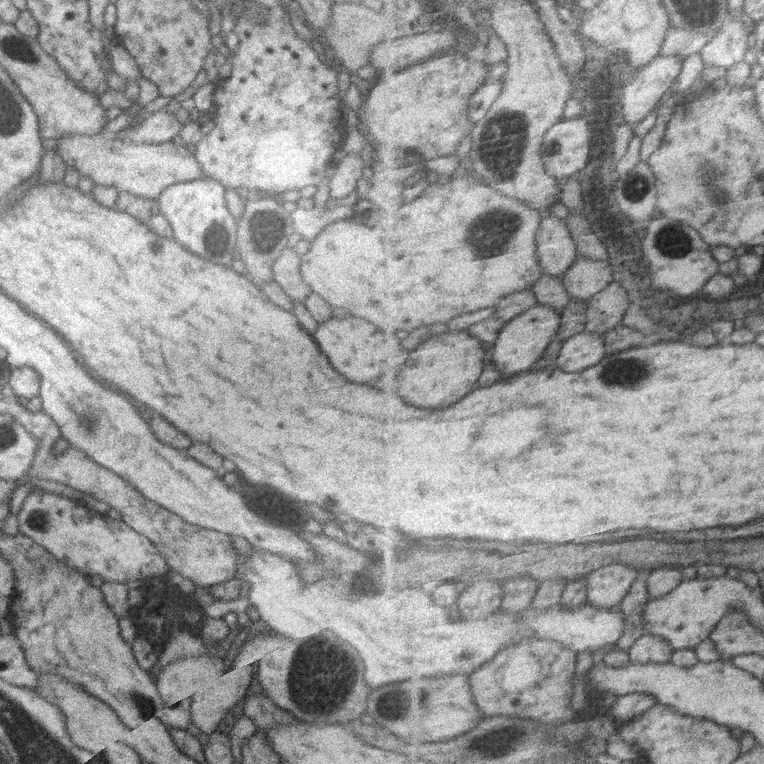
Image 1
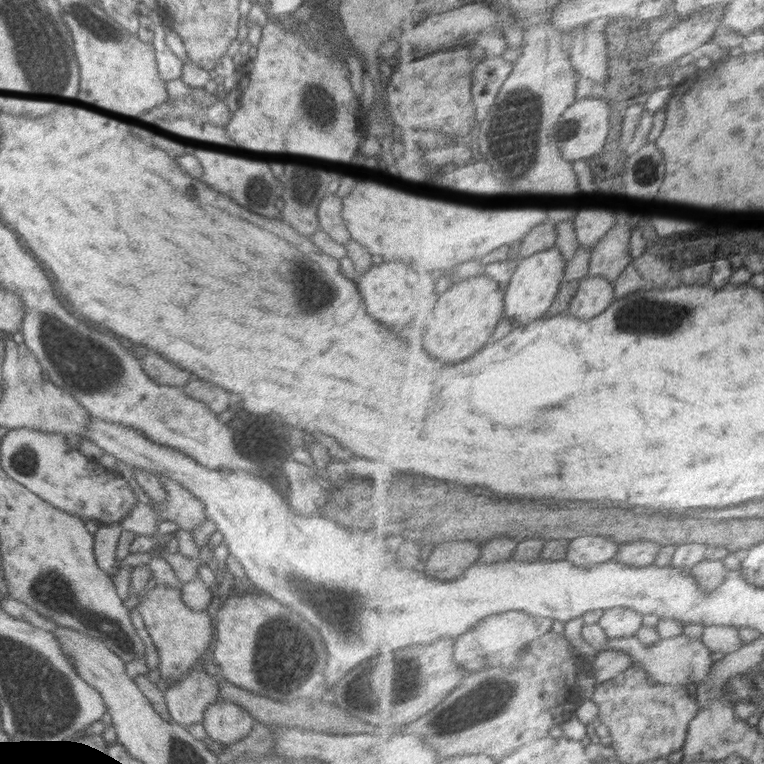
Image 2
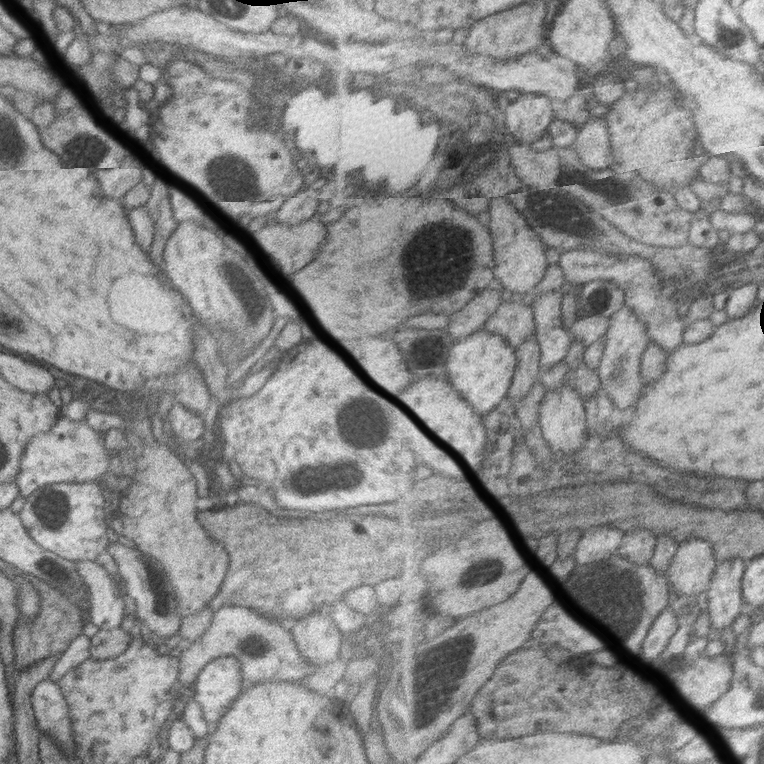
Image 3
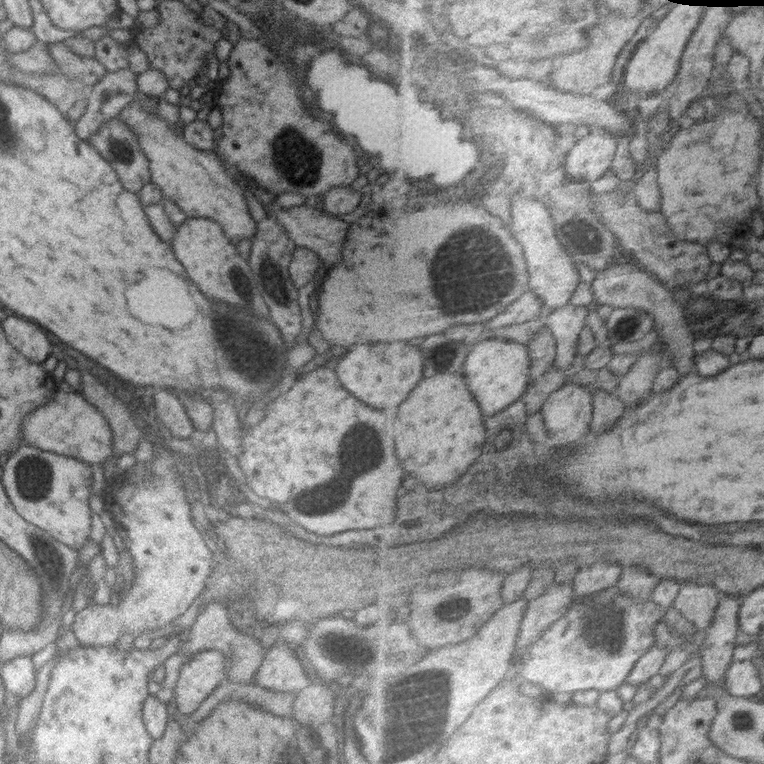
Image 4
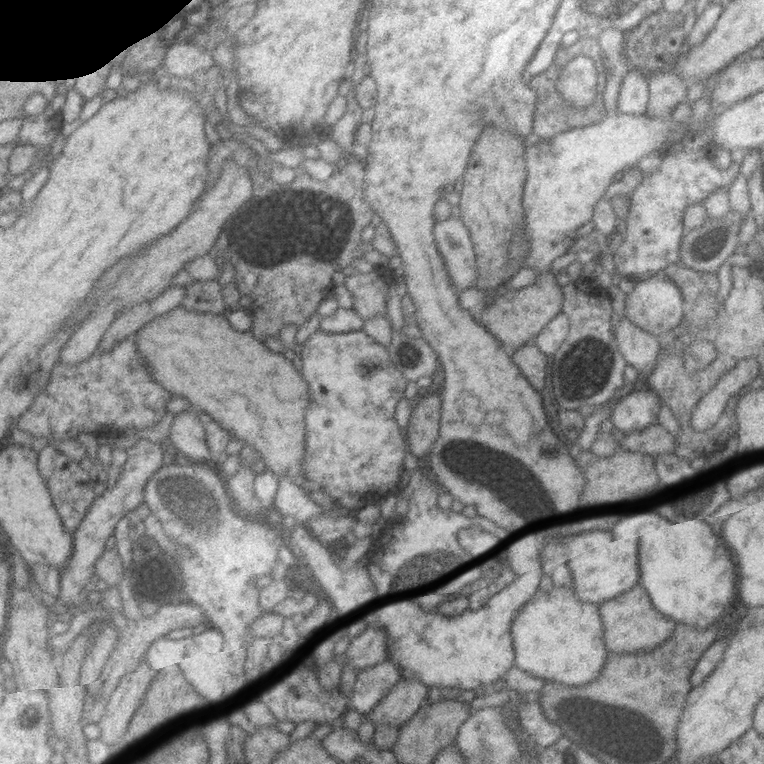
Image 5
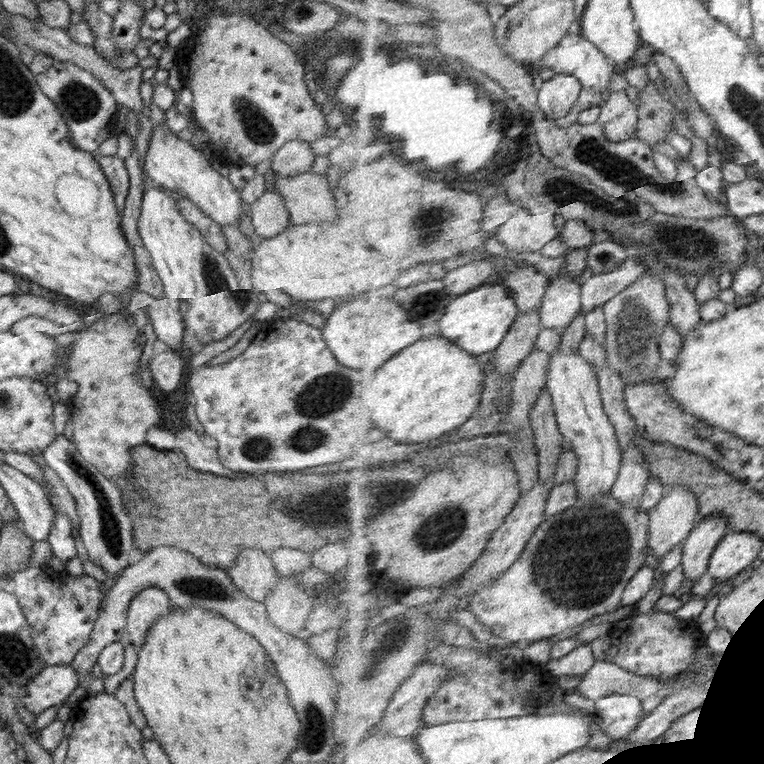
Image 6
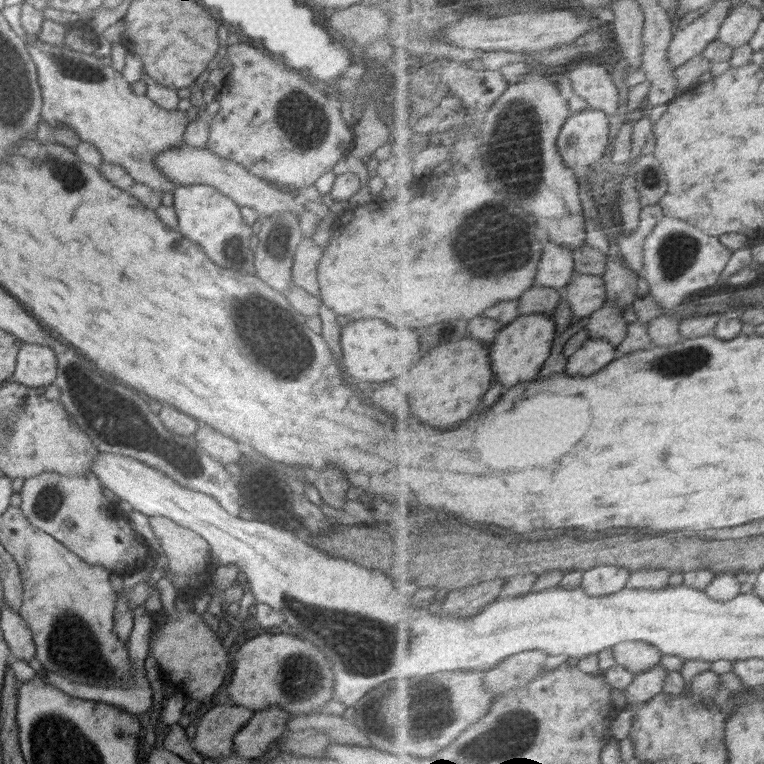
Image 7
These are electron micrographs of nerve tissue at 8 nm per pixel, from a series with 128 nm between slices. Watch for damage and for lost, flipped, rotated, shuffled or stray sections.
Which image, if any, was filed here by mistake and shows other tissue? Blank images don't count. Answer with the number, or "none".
5

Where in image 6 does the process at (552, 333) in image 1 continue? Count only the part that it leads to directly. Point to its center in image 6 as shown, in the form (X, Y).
(479, 321)

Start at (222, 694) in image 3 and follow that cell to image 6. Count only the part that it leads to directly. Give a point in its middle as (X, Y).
(149, 603)

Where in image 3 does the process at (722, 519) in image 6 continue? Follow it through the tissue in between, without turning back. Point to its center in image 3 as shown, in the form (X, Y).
(727, 595)

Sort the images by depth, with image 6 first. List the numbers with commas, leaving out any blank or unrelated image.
6, 3, 4, 7, 2, 1

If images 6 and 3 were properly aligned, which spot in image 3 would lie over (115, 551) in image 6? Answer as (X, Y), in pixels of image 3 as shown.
(167, 628)

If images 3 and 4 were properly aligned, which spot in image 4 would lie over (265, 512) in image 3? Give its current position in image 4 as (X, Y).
(256, 527)

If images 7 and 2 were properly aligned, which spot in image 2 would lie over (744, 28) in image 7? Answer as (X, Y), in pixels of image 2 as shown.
(753, 8)

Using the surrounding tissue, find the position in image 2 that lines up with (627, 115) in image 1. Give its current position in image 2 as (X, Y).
(643, 93)

